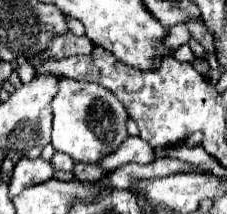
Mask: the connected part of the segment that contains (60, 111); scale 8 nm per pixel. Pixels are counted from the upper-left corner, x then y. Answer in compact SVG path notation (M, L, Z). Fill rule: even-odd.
M62 76L58 82L58 96L54 98L54 128L52 128L52 146L58 152L68 154L76 162L98 164L108 152L116 150L126 138L126 108L100 84L80 82Z

